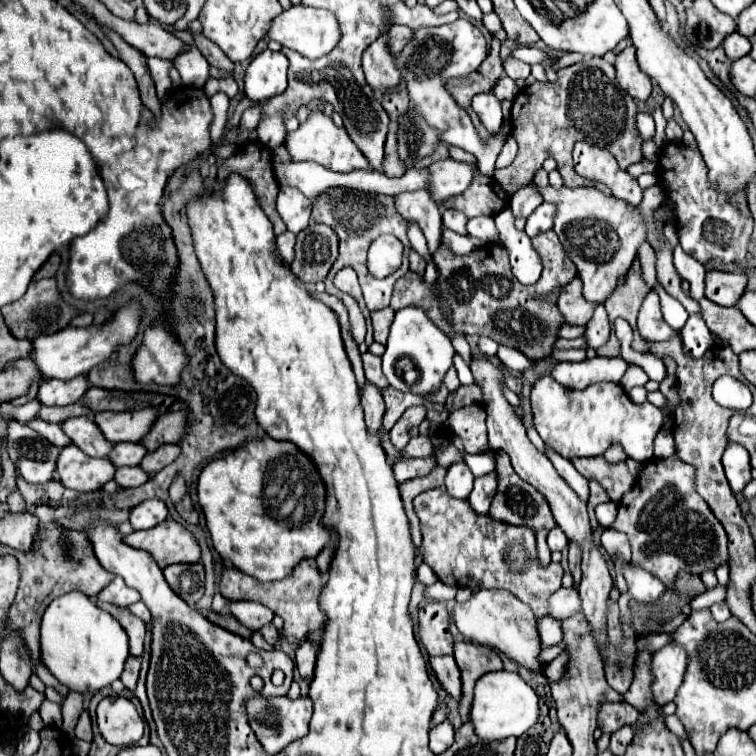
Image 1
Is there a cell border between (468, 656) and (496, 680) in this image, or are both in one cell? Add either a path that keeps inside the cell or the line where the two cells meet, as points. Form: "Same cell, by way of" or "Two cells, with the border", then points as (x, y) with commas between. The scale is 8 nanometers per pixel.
Two cells, with the border (468, 721), (476, 681), (490, 671), (499, 671), (503, 668)

